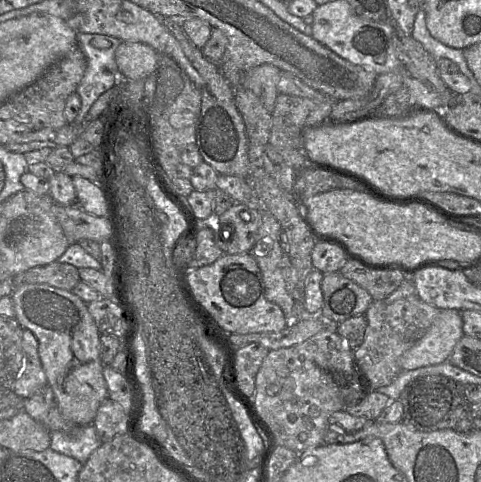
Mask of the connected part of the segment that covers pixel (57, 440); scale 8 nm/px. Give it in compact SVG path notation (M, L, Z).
M95 426L76 427L73 430L51 431L50 449L70 456L84 465L90 455L101 445Z

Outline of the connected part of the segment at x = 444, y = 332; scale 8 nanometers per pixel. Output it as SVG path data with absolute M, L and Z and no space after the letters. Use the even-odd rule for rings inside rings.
M441 309L426 334L401 356L402 371L448 361L455 344L463 336L460 312Z

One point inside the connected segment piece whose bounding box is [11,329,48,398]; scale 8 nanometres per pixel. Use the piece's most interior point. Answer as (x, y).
(32, 378)

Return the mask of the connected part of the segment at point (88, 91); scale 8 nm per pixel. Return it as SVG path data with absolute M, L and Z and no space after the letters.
M77 33L76 39L86 57L87 67L76 89L81 98L80 112L75 122L69 124L81 126L94 102L123 80L115 61L115 50L122 41L115 37L89 33Z

